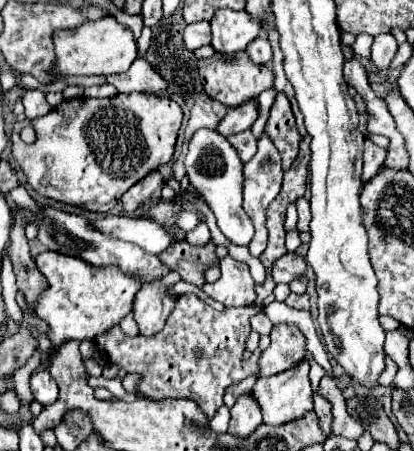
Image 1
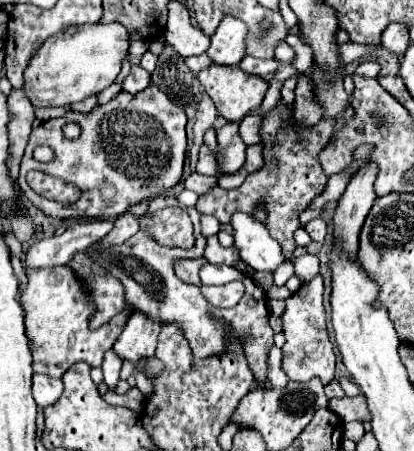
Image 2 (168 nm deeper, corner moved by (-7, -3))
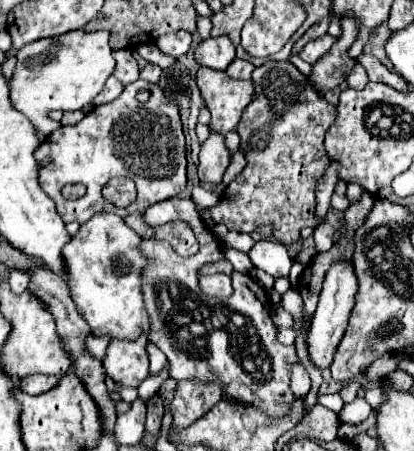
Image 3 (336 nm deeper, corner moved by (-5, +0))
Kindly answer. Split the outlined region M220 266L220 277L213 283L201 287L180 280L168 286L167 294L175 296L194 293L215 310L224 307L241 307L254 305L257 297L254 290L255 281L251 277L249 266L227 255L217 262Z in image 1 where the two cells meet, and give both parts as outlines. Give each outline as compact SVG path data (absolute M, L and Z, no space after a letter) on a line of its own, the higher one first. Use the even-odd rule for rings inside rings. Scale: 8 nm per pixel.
M227 255L217 262L220 277L213 283L205 283L201 289L215 302L224 307L241 307L254 305L257 297L254 290L255 281L251 277L249 266Z
M180 280L178 283L168 286L166 291L168 295L175 296L176 298L184 293L194 293L194 295L200 297L201 300L205 301L207 305L211 306L211 308L214 308L215 310L223 310L224 308L223 304L215 302L211 297L207 296L201 287L192 285L192 283L186 283L186 281Z

